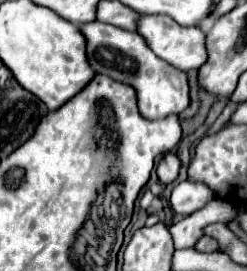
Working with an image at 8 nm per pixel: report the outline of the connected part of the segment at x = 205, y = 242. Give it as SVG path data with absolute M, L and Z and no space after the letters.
M200 237L200 239L196 241L194 249L196 249L196 251L200 251L200 253L214 253L214 251L224 251L224 249L220 247L220 243L218 243L214 237Z

